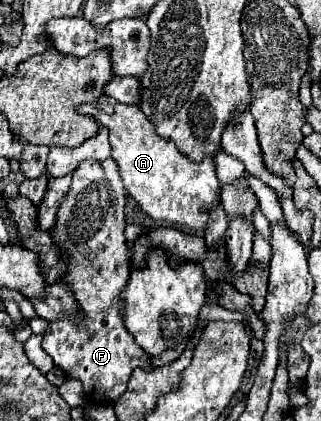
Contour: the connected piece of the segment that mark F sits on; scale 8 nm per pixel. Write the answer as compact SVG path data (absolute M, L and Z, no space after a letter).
M111 158L99 162L99 160L85 160L73 170L73 184L67 192L65 200L59 206L57 222L53 224L53 238L63 248L63 252L69 256L69 276L65 276L65 282L71 286L77 304L87 320L55 320L49 322L49 332L43 336L43 348L53 358L55 366L63 368L67 376L79 378L83 382L83 388L87 396L105 398L95 402L115 402L125 390L129 376L135 368L151 368L149 356L145 350L129 336L129 330L123 324L123 300L121 290L125 288L129 280L129 252L127 252L127 240L123 236L125 230L125 200L127 192L121 180L121 174L117 172L117 164L113 164Z

